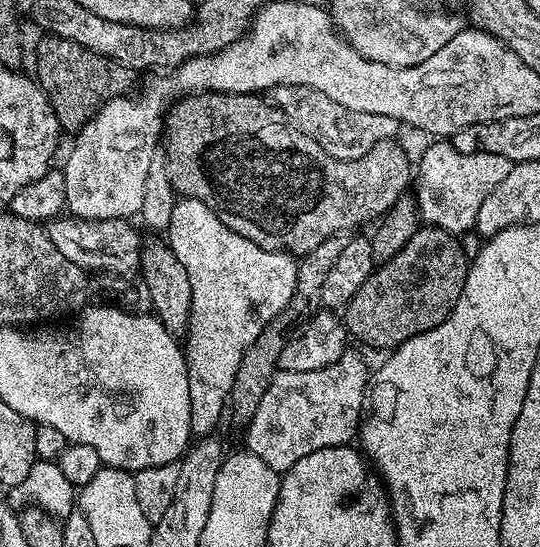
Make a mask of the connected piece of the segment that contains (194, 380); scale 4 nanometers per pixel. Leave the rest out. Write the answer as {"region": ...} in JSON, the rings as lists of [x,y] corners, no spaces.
{"region":[[[181,198],[173,203],[167,231],[169,246],[179,264],[187,268],[191,284],[190,320],[183,349],[189,369],[189,433],[193,436],[209,436],[216,431],[213,429],[220,424],[221,413],[226,413],[235,372],[239,372],[247,348],[255,344],[265,326],[286,313],[297,291],[298,263],[294,255],[265,250],[249,238],[240,239],[237,245],[241,246],[220,246],[221,222],[216,213],[209,202]]]}

